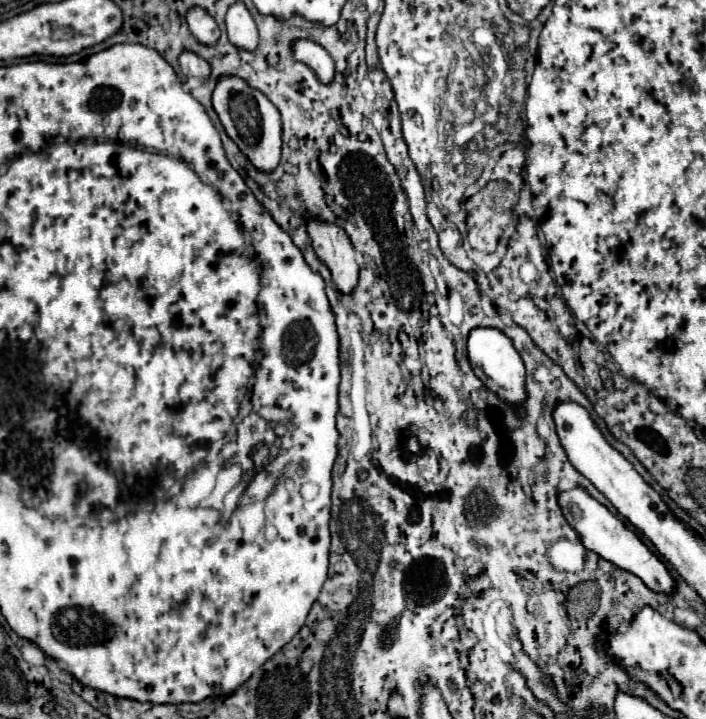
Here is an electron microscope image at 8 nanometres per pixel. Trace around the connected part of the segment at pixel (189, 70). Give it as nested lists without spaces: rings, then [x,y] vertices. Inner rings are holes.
[[[182,52],[180,56],[180,68],[184,76],[194,76],[194,78],[210,78],[210,64],[196,56],[194,52]]]

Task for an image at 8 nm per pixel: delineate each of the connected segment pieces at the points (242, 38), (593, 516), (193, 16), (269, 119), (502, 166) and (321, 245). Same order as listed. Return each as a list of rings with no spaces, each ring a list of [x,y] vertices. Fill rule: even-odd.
[[[244,4],[230,6],[226,14],[226,28],[228,28],[228,38],[232,44],[236,44],[236,48],[248,52],[258,48],[258,28]]]
[[[574,488],[568,492],[560,492],[558,494],[558,502],[560,508],[568,520],[568,524],[580,534],[582,544],[600,554],[604,560],[612,562],[614,566],[632,572],[634,576],[638,576],[652,592],[662,592],[662,594],[674,594],[676,590],[676,580],[670,574],[670,570],[658,560],[658,556],[654,556],[642,542],[640,538],[630,532],[612,512],[608,512],[606,506],[602,506],[598,500],[594,500],[584,488]]]
[[[190,8],[188,12],[188,28],[192,32],[192,36],[204,44],[204,46],[212,46],[216,44],[216,40],[220,38],[220,28],[214,22],[214,18],[202,10],[202,8]]]
[[[234,76],[220,78],[212,94],[212,102],[226,134],[236,142],[252,166],[260,172],[272,172],[280,162],[282,148],[282,120],[276,106],[260,90],[250,88],[244,80]]]
[[[513,148],[502,154],[492,173],[496,173],[496,180],[507,182],[516,192],[519,192],[524,183],[522,177],[524,167],[524,152]]]
[[[316,218],[308,220],[308,234],[316,256],[328,266],[334,288],[340,294],[352,294],[358,284],[356,252],[342,228],[326,224]]]

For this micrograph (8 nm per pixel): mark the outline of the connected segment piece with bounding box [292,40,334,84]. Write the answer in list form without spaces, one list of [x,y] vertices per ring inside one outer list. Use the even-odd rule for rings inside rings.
[[[296,40],[292,48],[294,48],[294,58],[308,64],[316,72],[320,82],[330,84],[334,80],[334,60],[320,44],[312,40]]]

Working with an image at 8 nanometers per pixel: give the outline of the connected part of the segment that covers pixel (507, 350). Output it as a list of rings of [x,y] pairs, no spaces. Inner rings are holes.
[[[474,328],[468,338],[468,360],[470,360],[476,376],[484,382],[484,386],[490,392],[500,396],[500,400],[512,404],[514,410],[522,408],[524,400],[528,400],[528,392],[524,388],[526,368],[524,368],[520,354],[512,346],[512,340],[506,334],[502,334],[496,328]]]

